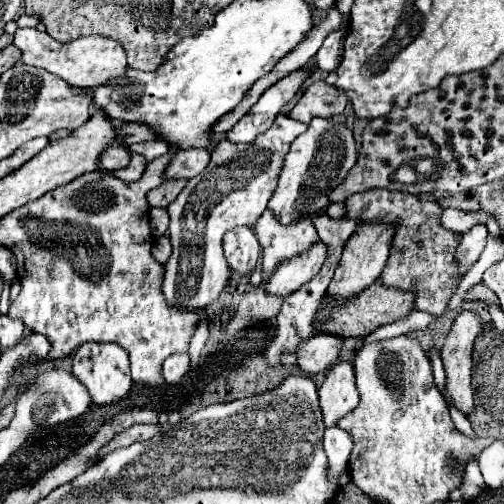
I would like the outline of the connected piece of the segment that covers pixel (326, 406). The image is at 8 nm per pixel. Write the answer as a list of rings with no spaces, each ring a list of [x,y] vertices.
[[[341,361],[329,369],[325,381],[319,387],[319,401],[325,427],[335,427],[341,421],[341,417],[355,409],[359,395],[351,363]]]

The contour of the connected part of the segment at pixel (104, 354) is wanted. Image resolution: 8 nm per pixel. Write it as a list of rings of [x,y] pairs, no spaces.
[[[87,341],[85,345],[81,345],[73,355],[73,375],[87,387],[95,405],[115,403],[123,399],[133,385],[131,373],[129,373],[129,357],[123,351],[123,347],[115,343]]]

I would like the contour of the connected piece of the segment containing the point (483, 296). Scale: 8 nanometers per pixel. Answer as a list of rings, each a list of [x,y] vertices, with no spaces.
[[[477,283],[477,285],[473,285],[467,293],[465,293],[465,301],[485,301],[485,303],[499,303],[497,299],[495,299],[495,293],[491,293],[491,289],[489,287],[485,287],[483,283]]]

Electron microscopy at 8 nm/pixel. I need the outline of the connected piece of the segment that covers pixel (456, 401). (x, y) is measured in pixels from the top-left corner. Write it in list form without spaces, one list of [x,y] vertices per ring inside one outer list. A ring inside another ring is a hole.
[[[463,311],[455,317],[453,327],[441,347],[441,359],[445,365],[445,375],[447,375],[447,385],[443,391],[443,397],[447,403],[457,407],[465,417],[471,417],[475,405],[473,405],[473,389],[471,389],[471,357],[473,357],[473,343],[479,337],[483,329],[483,321],[475,311]]]

